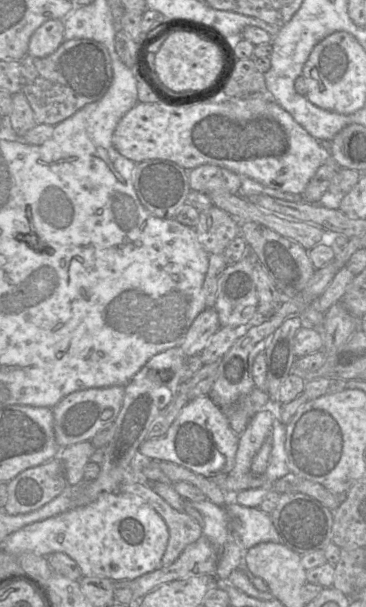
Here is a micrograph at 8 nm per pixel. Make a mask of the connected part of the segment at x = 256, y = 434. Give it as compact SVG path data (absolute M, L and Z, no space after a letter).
M271 410L257 412L239 436L235 465L227 476L238 477L251 472L251 463L266 439L270 437L274 416Z

